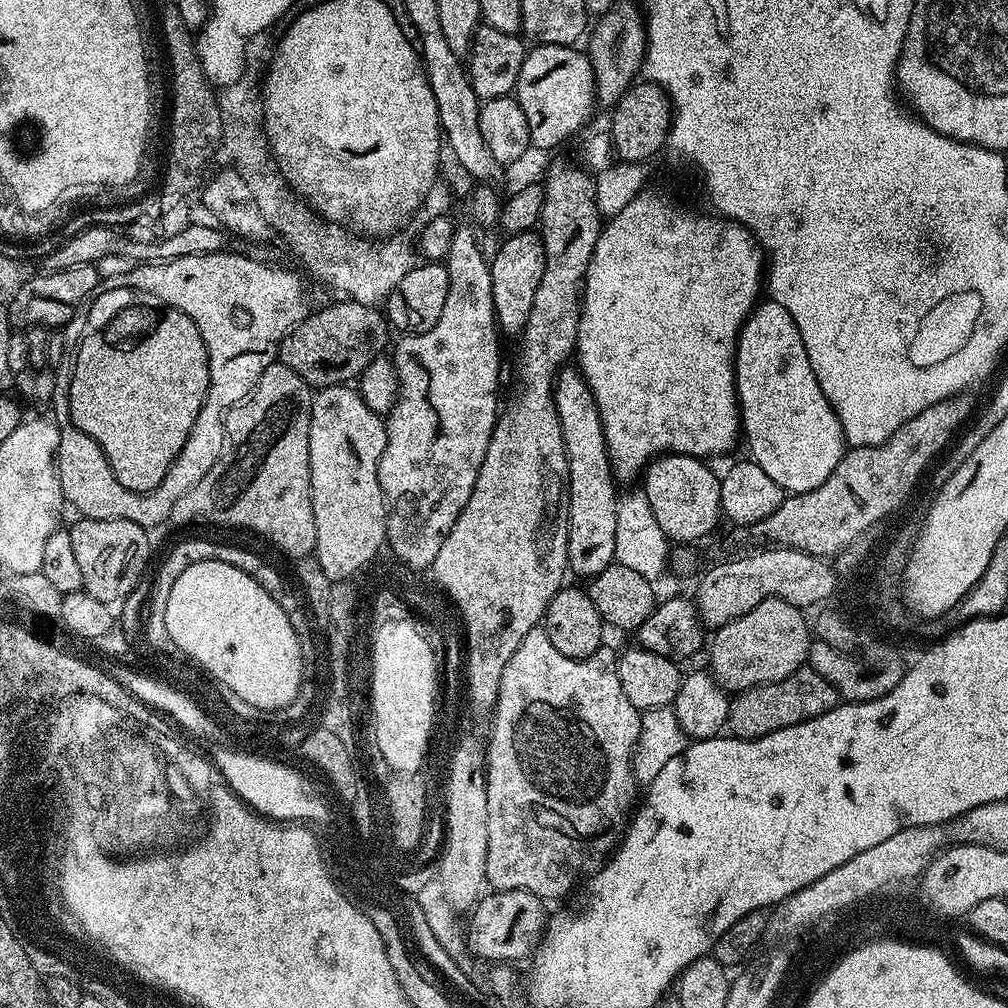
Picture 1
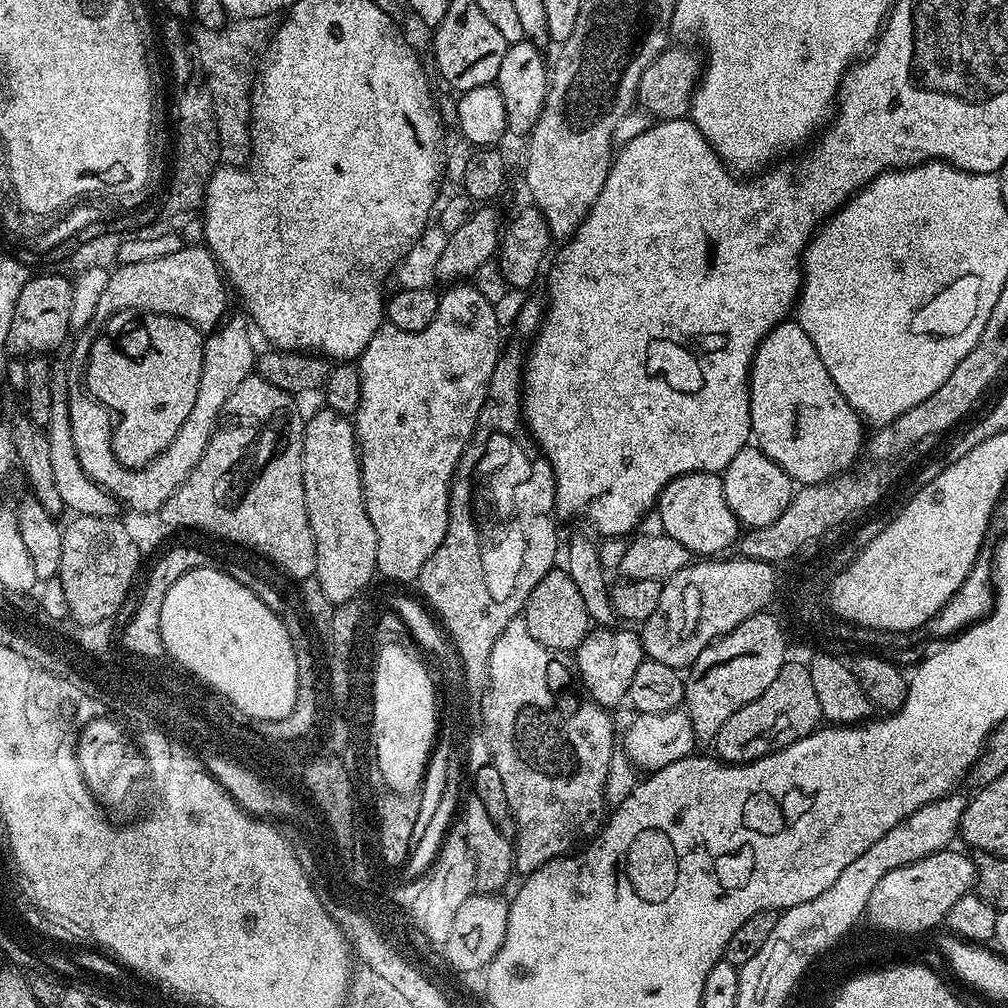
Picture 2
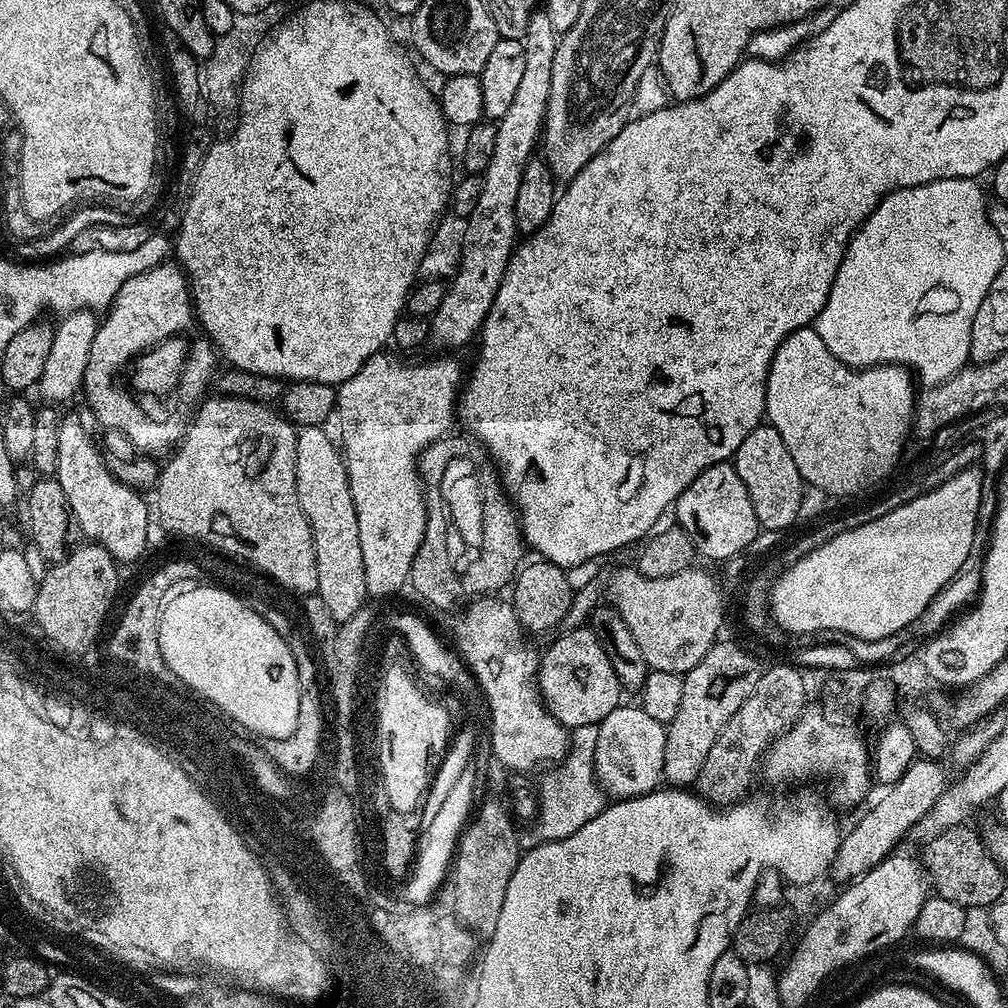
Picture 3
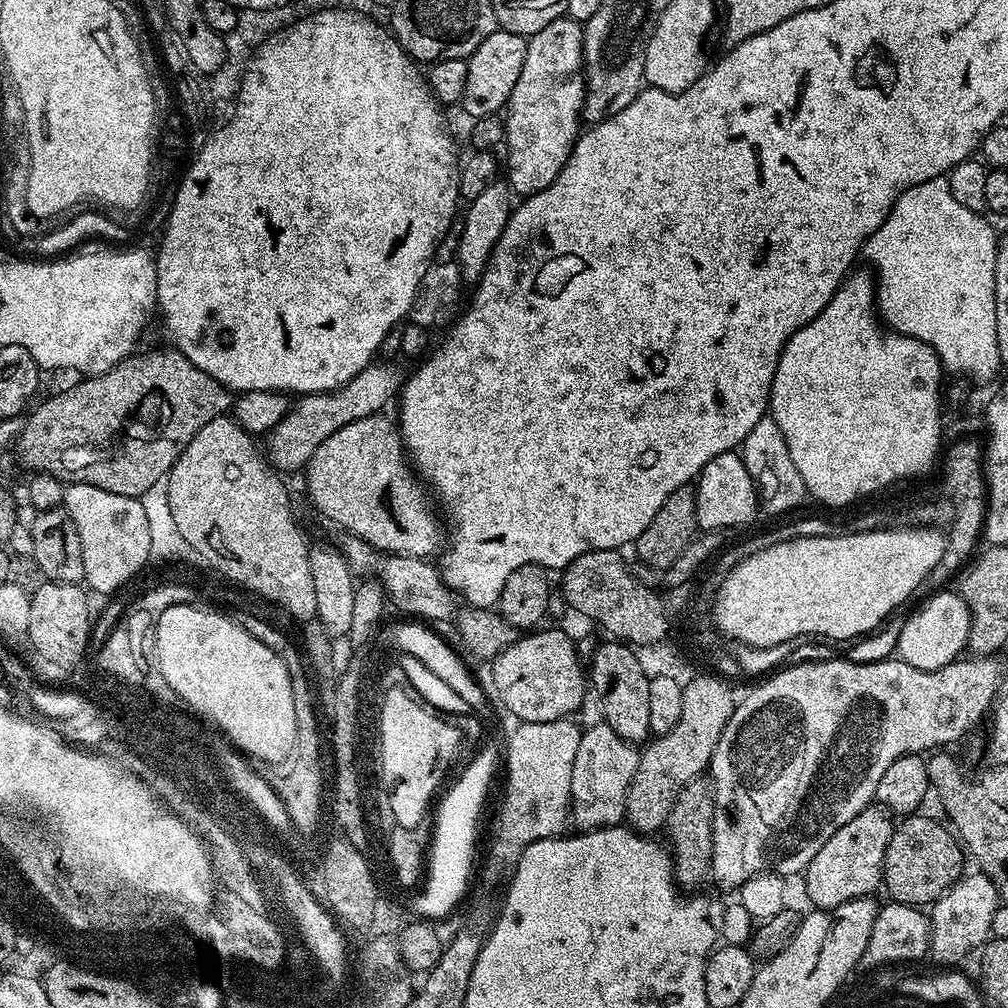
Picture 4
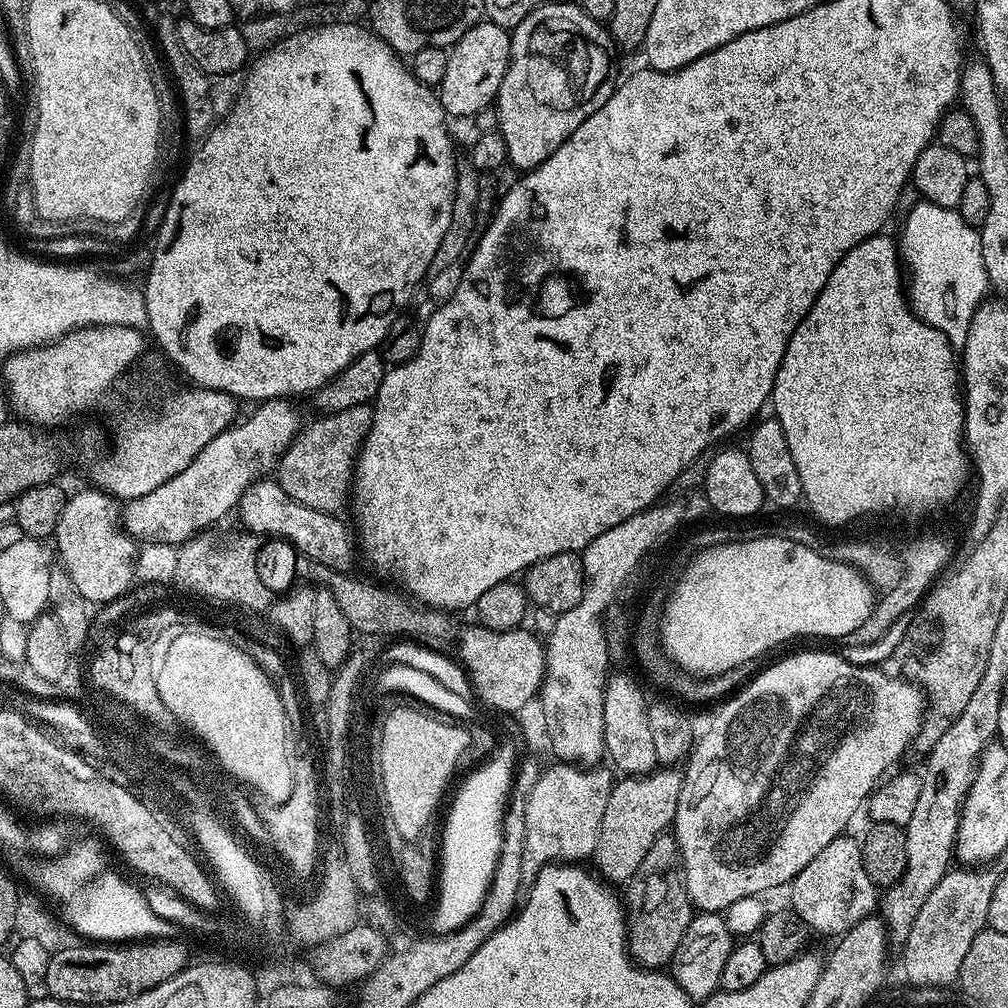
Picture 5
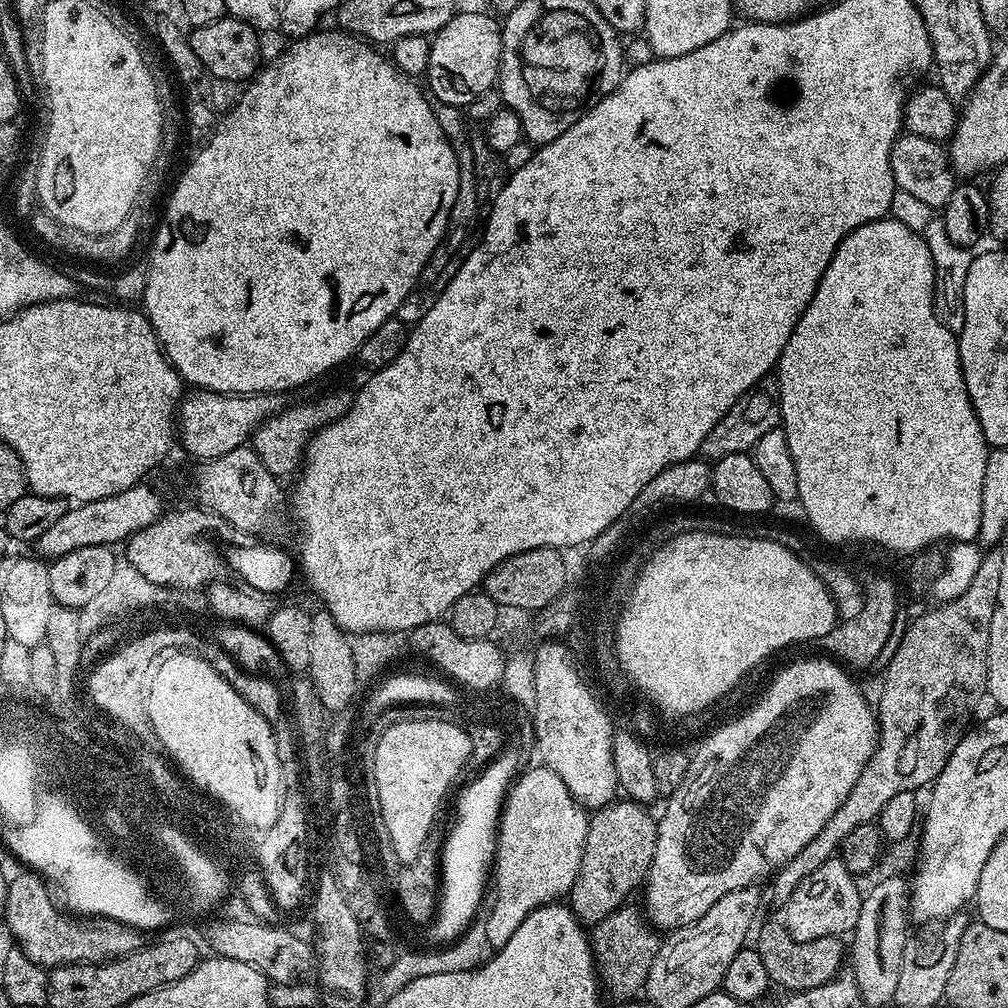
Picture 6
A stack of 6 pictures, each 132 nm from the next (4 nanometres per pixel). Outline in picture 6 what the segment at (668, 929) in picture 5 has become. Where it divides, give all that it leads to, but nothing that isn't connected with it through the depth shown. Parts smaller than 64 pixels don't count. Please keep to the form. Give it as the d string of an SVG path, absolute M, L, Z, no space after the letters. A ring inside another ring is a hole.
M625 906L614 910L590 932L592 959L596 962L599 983L603 991L607 995L609 992L616 1000L628 1000L631 996L639 997L643 993L650 966L654 966L654 958L662 943L657 929L648 923L645 913L636 908Z

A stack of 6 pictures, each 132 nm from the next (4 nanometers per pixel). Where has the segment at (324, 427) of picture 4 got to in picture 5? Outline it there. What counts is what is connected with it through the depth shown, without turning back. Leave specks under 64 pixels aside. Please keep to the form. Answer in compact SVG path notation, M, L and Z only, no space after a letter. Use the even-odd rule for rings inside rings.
M288 398L265 400L249 414L248 420L239 422L214 438L170 482L162 482L158 490L142 494L142 498L127 501L122 508L122 527L133 540L147 544L184 546L210 524L220 520L240 503L240 495L249 488L268 467L279 461L281 454L300 435L300 416L292 409Z

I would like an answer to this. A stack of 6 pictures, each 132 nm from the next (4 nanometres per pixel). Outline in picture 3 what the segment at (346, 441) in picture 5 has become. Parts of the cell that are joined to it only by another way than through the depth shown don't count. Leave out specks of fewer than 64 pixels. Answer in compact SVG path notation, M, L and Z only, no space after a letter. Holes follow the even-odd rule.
M449 434L442 440L427 444L418 461L428 517L424 541L422 546L418 546L408 579L410 588L436 608L452 608L459 600L468 602L485 594L499 593L499 588L507 589L513 583L526 553L519 515L502 491L502 480L492 457L483 444L471 435L456 435Z

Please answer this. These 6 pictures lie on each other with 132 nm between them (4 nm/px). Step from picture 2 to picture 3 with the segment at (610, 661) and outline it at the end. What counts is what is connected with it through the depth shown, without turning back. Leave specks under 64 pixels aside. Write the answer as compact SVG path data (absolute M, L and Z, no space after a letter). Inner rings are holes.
M591 627L564 630L560 634L538 660L535 683L544 705L569 730L587 724L599 726L610 710L621 707L622 685L618 674L614 674L614 666L610 666L610 658L606 658L606 650L602 650L602 642L598 642Z

